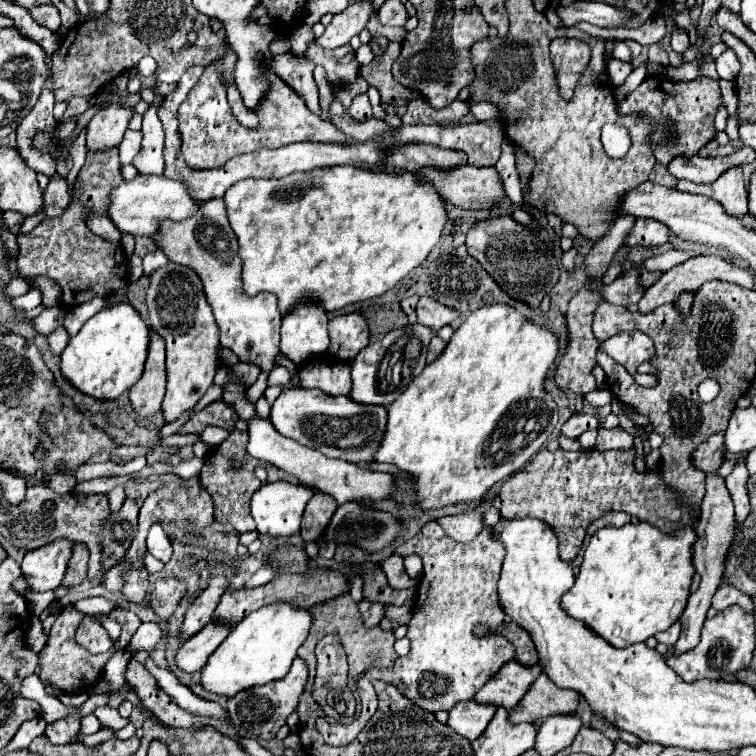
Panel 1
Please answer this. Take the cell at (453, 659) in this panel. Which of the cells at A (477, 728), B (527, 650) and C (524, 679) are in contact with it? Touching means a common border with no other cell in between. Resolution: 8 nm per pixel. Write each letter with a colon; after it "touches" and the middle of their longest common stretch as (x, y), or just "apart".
A: touches (458, 702)
B: touches (509, 642)
C: touches (491, 677)

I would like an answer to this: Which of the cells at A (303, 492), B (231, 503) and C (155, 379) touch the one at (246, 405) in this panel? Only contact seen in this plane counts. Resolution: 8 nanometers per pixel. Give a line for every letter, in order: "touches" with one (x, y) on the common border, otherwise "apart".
A: touches (307, 486)
B: touches (246, 445)
C: apart

